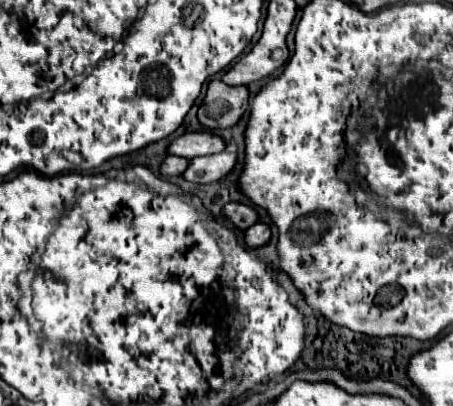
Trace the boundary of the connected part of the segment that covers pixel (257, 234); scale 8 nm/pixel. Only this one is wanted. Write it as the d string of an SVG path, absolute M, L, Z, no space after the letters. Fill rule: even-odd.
M256 223L246 231L246 245L248 247L260 247L264 243L268 243L272 237L272 231L266 223Z

